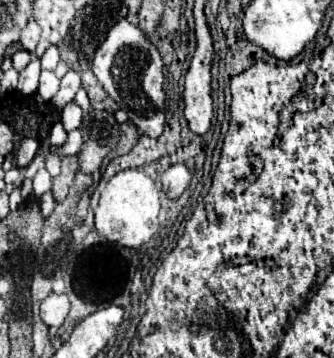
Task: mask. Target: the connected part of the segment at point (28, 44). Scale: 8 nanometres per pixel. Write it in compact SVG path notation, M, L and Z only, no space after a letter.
M32 20L32 22L28 22L28 26L22 30L20 42L22 42L22 46L24 46L28 52L34 52L38 40L40 40L40 26Z

